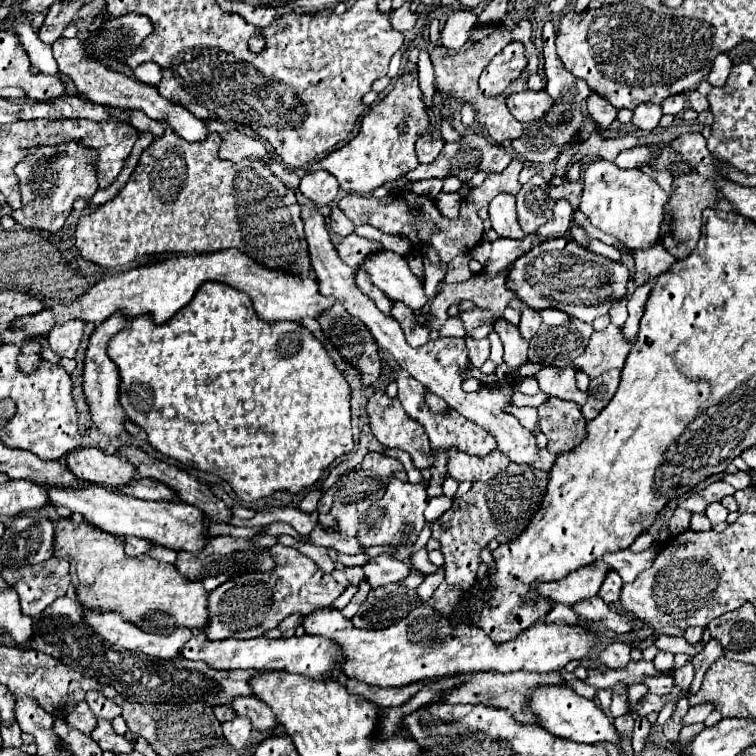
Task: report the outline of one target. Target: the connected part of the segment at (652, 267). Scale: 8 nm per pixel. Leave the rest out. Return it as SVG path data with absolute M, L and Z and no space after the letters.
M659 241L645 251L633 251L633 259L635 259L635 285L643 285L651 277L667 273L677 261L673 255L665 251L665 247L661 247Z

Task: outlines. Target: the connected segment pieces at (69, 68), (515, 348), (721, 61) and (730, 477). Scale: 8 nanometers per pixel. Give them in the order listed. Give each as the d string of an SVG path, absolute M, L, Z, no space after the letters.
M75 37L75 39L57 39L53 43L53 57L59 63L59 71L67 77L71 77L71 81L75 83L77 91L85 97L89 97L95 103L101 105L111 105L111 107L127 107L127 109L141 109L145 111L151 119L155 121L163 121L167 123L179 137L183 137L185 141L203 141L205 135L209 135L207 127L203 121L199 121L197 117L193 117L187 109L183 109L181 105L175 105L167 99L163 99L157 93L157 87L149 87L145 83L139 83L135 79L129 79L123 73L111 71L107 69L103 63L93 61L93 57L89 57L85 45Z
M499 319L495 325L495 331L499 333L503 347L505 347L505 355L503 361L509 363L509 367L517 367L521 363L527 363L527 347L529 343L519 335L519 329L511 323L507 323L505 319Z
M721 53L721 55L715 59L713 69L711 69L711 73L707 75L707 81L709 81L713 87L721 87L721 85L725 85L727 77L729 77L729 73L731 73L731 67L733 67L733 63L731 63L729 55Z
M743 471L727 474L724 476L723 480L733 485L736 490L747 488L753 484L751 476Z

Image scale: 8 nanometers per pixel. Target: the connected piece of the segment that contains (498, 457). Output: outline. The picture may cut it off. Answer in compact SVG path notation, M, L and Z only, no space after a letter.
M451 449L447 453L447 459L449 477L457 481L487 481L509 465L509 457L505 457L501 451L493 451L487 457L471 457L467 453Z

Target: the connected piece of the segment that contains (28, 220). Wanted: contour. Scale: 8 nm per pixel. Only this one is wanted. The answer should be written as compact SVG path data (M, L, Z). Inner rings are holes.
M65 143L65 147L51 159L51 161L23 161L15 169L19 183L21 183L21 197L23 197L23 207L13 211L13 219L23 227L23 229L35 229L35 231L47 231L51 235L57 235L71 209L73 201L85 199L89 201L93 193L97 191L97 175L95 175L95 165L93 165L95 151L85 149L83 145L77 143Z

